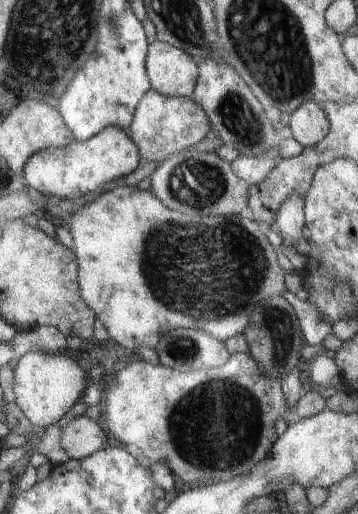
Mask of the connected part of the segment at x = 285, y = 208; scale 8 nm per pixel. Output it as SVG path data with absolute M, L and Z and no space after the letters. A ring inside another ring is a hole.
M290 196L282 202L277 211L274 227L278 229L277 233L282 235L284 245L294 248L293 243L302 237L302 229L307 225L305 222L305 213L303 210L304 196Z

